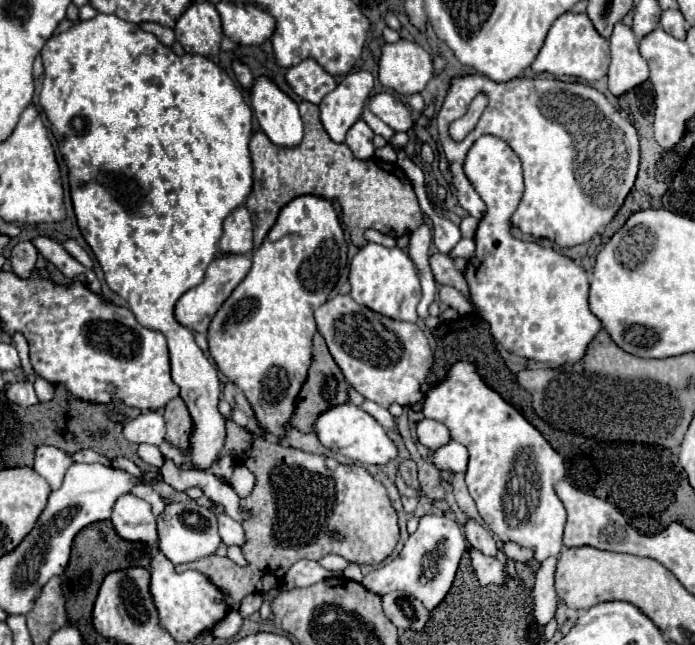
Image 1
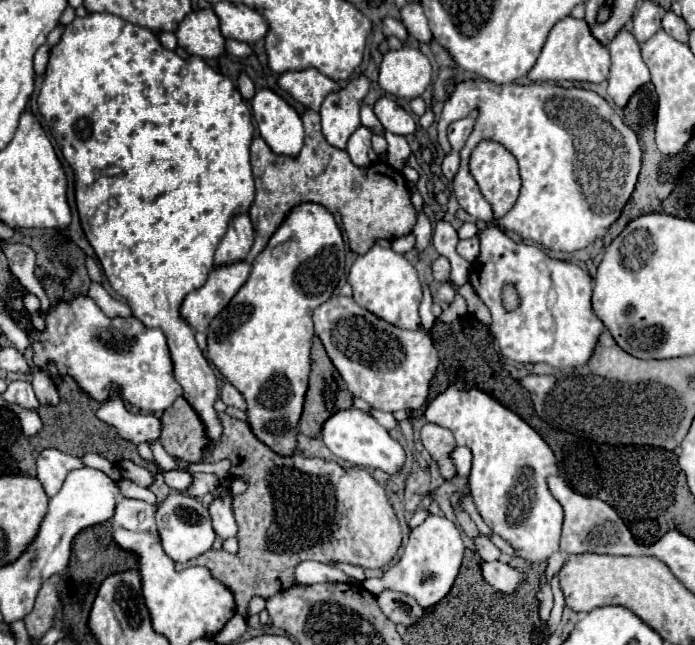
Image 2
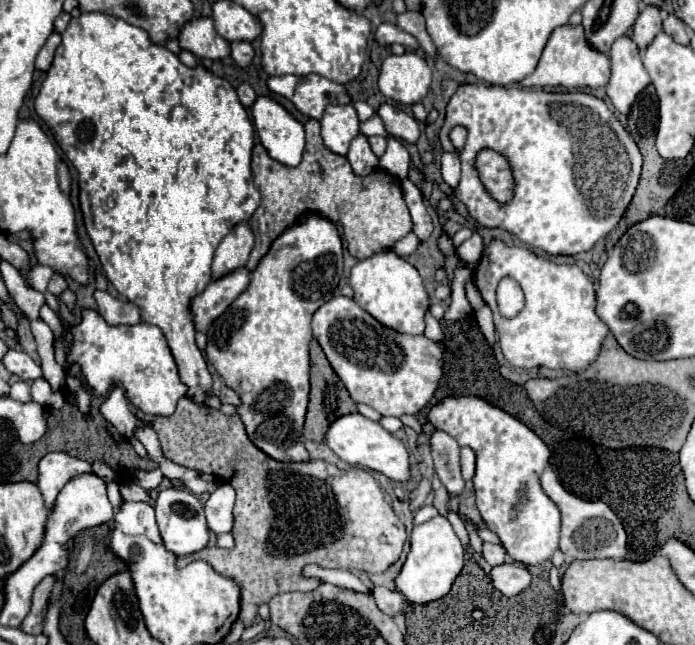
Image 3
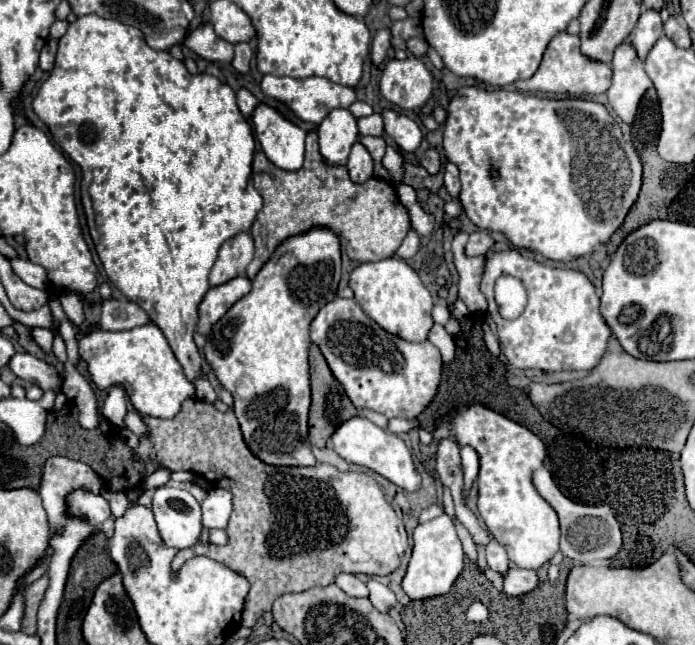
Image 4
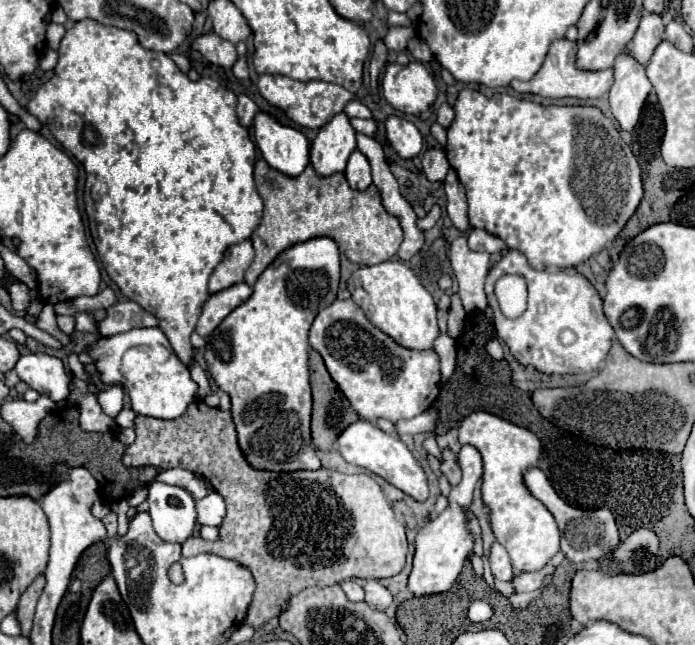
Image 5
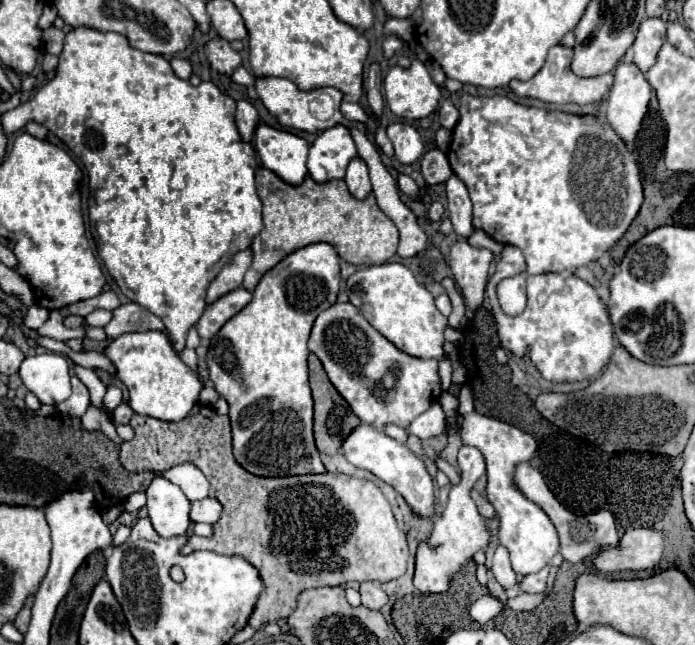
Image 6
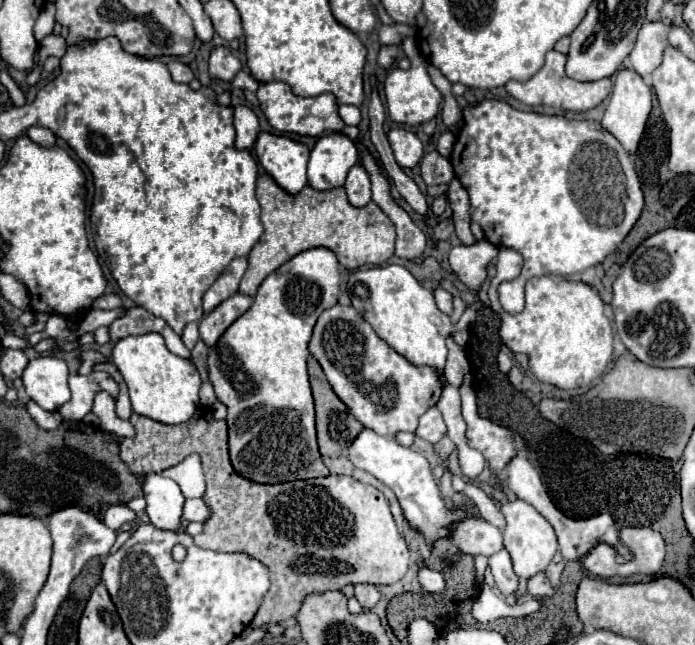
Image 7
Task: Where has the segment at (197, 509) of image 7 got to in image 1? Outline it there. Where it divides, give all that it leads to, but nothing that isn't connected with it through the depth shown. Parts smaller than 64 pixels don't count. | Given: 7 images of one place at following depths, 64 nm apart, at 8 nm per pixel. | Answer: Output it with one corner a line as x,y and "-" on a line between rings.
226,512
216,514
216,518
218,518
218,532
220,532
220,538
224,540
224,544
242,546
244,544
244,530
242,530
240,522
232,520

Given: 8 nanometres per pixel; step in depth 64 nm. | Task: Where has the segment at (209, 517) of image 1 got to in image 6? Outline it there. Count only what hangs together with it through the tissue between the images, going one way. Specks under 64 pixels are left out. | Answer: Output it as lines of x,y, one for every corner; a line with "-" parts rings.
154,476
150,486
146,488
146,496
150,522
160,536
168,538
186,534
190,526
188,520
190,500
176,484
166,480
164,476

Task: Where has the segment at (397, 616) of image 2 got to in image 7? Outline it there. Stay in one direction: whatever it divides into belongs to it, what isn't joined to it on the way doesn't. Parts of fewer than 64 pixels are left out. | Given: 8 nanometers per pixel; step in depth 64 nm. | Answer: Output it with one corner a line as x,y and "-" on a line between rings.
358,584
354,586
354,598
360,602
362,608
372,608
380,600
380,588
370,584

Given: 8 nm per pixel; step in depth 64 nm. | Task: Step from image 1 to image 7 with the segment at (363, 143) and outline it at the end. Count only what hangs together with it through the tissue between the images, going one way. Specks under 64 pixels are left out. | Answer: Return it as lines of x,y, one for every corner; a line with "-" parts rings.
356,164
350,168
344,190
348,194
348,202
354,208
364,208
370,200
372,200
372,190
370,190
370,178
366,174
366,170

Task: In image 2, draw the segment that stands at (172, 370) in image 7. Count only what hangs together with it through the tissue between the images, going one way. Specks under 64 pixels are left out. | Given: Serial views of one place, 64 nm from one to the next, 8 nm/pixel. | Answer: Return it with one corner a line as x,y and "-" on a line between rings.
88,296
52,306
50,314
40,316
46,320
46,332
34,330
30,336
34,366
40,370
44,370
48,360
54,360
60,376
68,372
94,400
108,400
112,386
118,386
126,402
150,414
168,410
182,396
182,386
174,378
170,352
160,328
146,328
136,318
108,320

